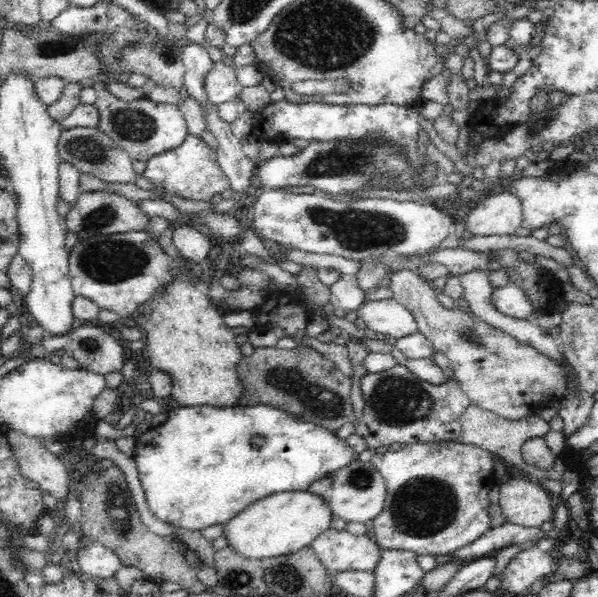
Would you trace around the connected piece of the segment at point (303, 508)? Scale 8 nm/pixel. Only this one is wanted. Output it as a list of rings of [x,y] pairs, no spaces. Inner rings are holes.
[[[311,491],[275,493],[247,506],[222,525],[222,534],[237,554],[264,559],[296,553],[311,546],[331,526],[332,509],[325,505],[324,496]]]

